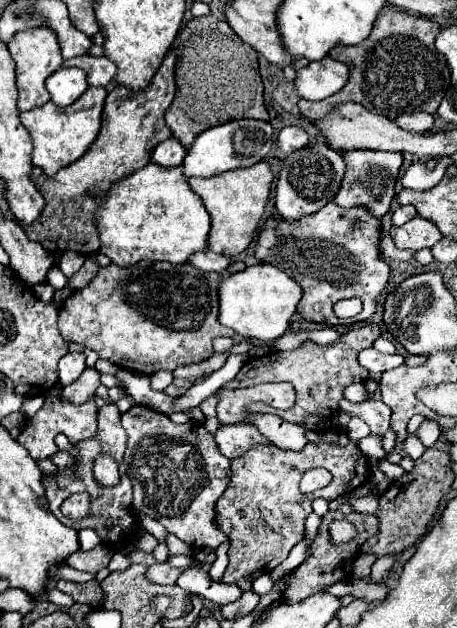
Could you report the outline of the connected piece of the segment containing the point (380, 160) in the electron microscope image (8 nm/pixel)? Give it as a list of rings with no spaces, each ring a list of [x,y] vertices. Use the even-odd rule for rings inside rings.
[[[351,150],[343,154],[345,160],[345,176],[341,182],[339,192],[335,194],[333,202],[343,208],[365,206],[369,214],[375,218],[383,216],[389,210],[391,196],[395,196],[395,182],[399,168],[403,164],[403,154],[399,152],[371,152],[371,150]]]

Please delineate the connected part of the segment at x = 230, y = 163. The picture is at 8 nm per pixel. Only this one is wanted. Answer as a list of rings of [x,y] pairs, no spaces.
[[[231,120],[201,132],[187,148],[183,158],[183,174],[191,176],[217,176],[227,170],[245,168],[261,162],[273,144],[273,128],[263,120]]]

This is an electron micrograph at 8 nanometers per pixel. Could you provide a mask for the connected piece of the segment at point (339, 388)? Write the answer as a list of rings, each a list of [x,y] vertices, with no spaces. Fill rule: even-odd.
[[[367,324],[361,328],[349,330],[337,342],[327,344],[327,346],[307,340],[303,346],[299,346],[297,350],[291,350],[291,352],[271,350],[271,352],[263,354],[261,358],[247,358],[247,362],[243,364],[243,368],[239,370],[235,380],[227,382],[223,388],[233,390],[233,388],[255,386],[261,382],[291,382],[295,388],[295,394],[297,394],[297,402],[291,410],[275,410],[265,403],[258,402],[247,406],[249,412],[277,414],[279,418],[283,418],[287,422],[301,422],[307,414],[325,414],[327,418],[331,418],[337,412],[339,400],[343,398],[343,388],[353,382],[365,382],[369,378],[369,372],[363,370],[363,366],[359,366],[357,354],[365,348],[371,348],[373,342],[379,338],[379,334],[381,334],[381,330],[377,324]]]

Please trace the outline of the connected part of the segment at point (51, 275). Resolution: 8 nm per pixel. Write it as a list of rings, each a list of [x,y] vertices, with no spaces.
[[[51,266],[51,270],[47,272],[47,282],[49,282],[55,290],[61,290],[61,288],[65,288],[67,278],[65,278],[65,274],[63,274],[57,266]]]

